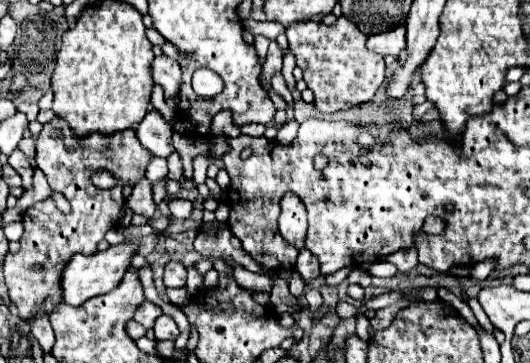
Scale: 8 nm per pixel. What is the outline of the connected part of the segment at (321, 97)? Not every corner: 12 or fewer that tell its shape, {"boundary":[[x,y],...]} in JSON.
{"boundary":[[348,17],[286,37],[322,113],[370,101],[382,55]]}

